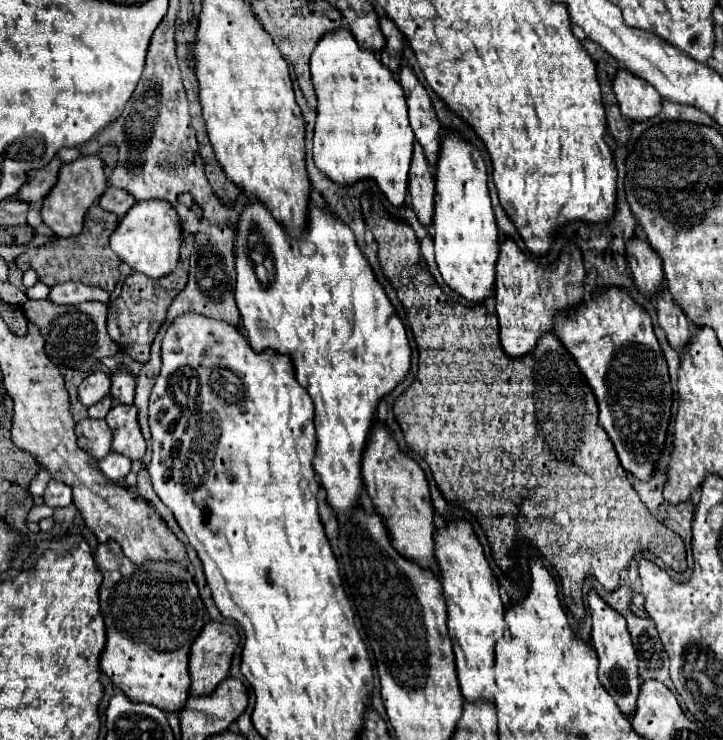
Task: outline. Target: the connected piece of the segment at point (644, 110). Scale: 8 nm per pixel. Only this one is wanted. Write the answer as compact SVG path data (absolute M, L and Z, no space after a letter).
M617 70L613 78L613 92L619 102L619 110L629 120L649 120L661 112L661 96L643 78L637 78L625 70Z

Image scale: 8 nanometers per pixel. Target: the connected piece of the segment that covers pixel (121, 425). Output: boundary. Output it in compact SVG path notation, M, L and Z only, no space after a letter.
M115 404L105 420L113 432L111 450L127 456L129 460L141 460L145 456L145 440L137 424L137 408Z

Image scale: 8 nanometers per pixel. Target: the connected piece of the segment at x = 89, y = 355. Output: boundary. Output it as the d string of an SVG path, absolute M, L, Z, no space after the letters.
M29 300L27 306L23 308L27 318L37 326L37 330L45 338L45 354L65 368L91 372L91 368L99 362L99 358L115 356L119 352L119 348L107 334L107 326L105 326L107 306L103 302L57 306L57 304L51 304L51 300Z

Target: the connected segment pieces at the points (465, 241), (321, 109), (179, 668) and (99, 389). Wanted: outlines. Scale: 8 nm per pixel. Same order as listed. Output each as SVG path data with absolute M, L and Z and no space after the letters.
M447 132L443 136L435 164L433 242L439 272L451 290L469 302L481 302L493 294L499 230L487 188L487 166L481 152L459 132Z
M335 30L323 36L311 54L311 80L317 94L313 136L313 160L317 168L337 184L353 184L363 178L373 178L391 204L403 204L415 136L407 120L407 102L397 76L387 70L371 50L363 50L351 36L351 30Z
M115 552L105 564L99 564L99 572L103 576L99 586L99 608L107 628L107 644L99 658L101 670L129 696L129 700L153 704L167 712L181 710L189 696L189 648L209 620L193 576L179 562L169 560L151 560L141 566L131 564L123 552Z
M95 372L91 376L87 376L81 384L79 384L79 402L83 406L93 406L97 404L101 398L105 398L109 394L109 386L111 386L111 380L107 374L103 372Z

